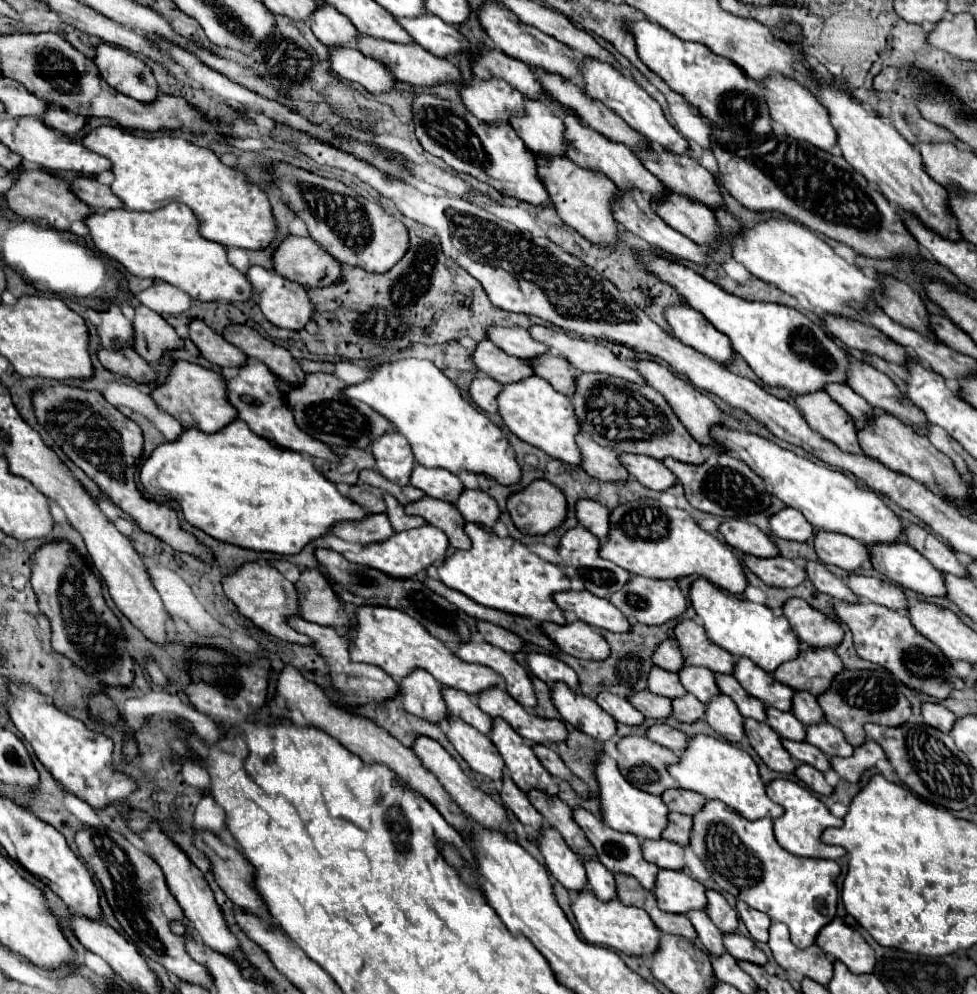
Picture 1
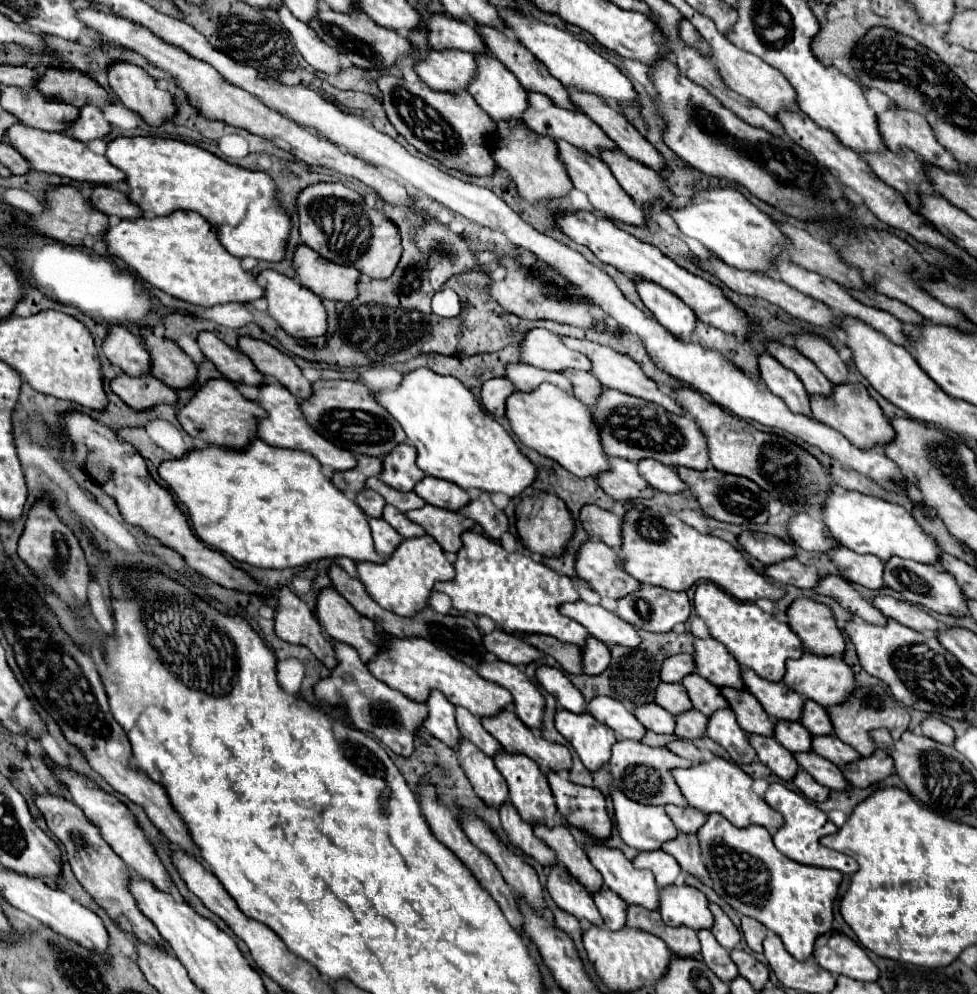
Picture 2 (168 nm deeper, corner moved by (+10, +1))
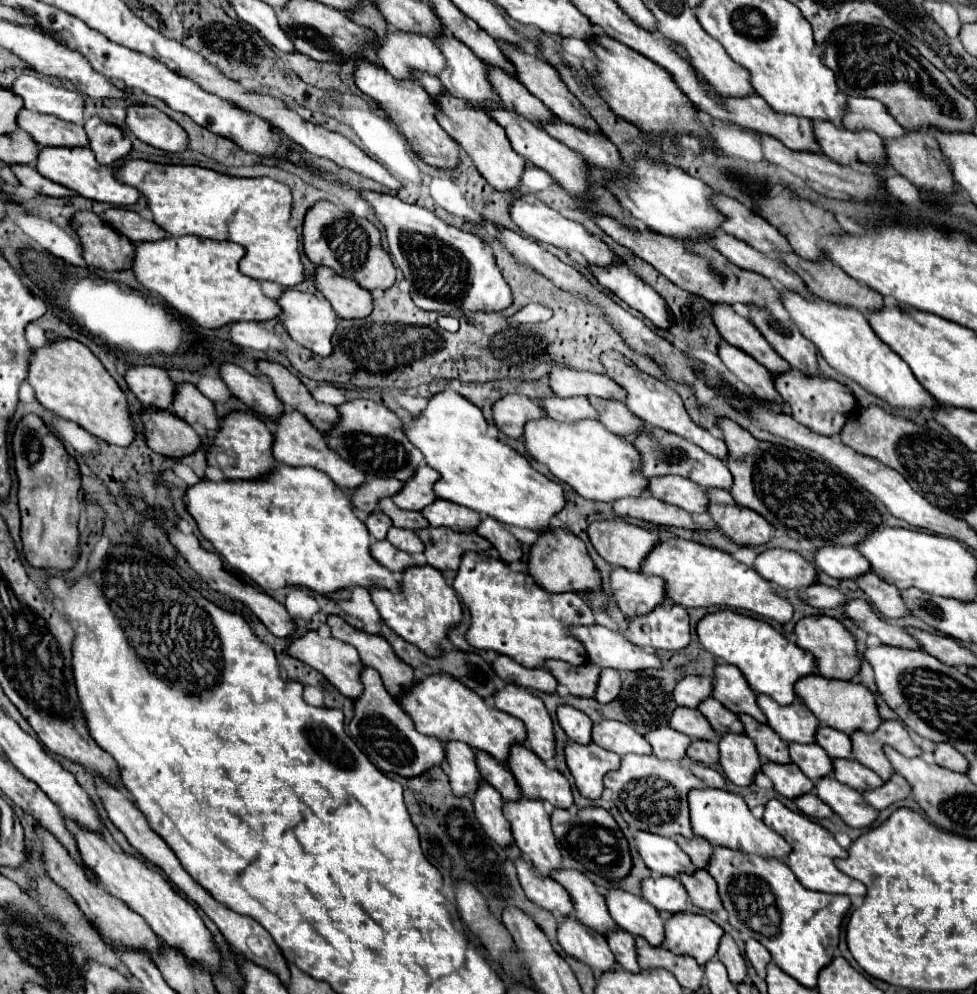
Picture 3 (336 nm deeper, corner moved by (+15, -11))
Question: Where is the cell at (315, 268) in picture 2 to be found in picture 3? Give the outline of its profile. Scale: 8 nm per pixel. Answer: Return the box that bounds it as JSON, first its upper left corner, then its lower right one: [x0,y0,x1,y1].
[316,266,372,318]

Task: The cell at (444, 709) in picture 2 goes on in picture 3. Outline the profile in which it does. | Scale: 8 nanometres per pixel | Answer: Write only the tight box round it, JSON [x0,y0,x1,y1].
[446,742,484,798]

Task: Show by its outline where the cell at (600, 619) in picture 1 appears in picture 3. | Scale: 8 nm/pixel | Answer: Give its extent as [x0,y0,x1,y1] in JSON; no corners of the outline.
[572,624,662,672]

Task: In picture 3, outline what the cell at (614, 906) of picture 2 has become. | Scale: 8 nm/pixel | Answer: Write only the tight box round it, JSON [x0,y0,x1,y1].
[606,930,640,974]

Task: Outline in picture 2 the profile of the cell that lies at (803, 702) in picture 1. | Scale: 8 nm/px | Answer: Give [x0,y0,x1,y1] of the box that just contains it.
[799,700,833,736]

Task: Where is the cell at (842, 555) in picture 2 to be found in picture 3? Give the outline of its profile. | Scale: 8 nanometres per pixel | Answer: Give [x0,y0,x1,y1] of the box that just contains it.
[856,572,908,618]

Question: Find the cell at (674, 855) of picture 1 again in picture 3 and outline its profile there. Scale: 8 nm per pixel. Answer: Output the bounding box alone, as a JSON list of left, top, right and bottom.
[642,876,688,912]

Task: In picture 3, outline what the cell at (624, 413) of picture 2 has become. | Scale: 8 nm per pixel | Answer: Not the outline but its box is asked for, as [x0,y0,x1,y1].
[634,430,732,490]

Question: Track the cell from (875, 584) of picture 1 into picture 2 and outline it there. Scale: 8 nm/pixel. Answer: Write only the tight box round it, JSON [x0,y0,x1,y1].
[871,596,939,632]

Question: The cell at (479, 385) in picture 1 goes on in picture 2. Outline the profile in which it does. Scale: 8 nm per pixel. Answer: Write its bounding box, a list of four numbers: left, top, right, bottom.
[481,378,515,418]

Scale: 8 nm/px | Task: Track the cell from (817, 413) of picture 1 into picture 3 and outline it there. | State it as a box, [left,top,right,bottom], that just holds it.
[718,340,784,404]

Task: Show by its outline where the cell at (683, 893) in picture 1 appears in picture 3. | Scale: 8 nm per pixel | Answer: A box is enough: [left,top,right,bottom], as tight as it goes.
[664,914,724,966]

